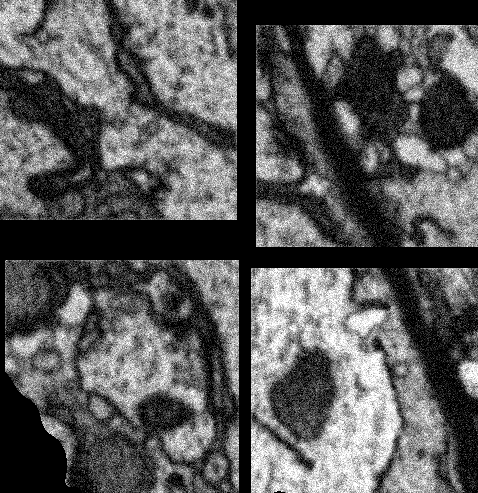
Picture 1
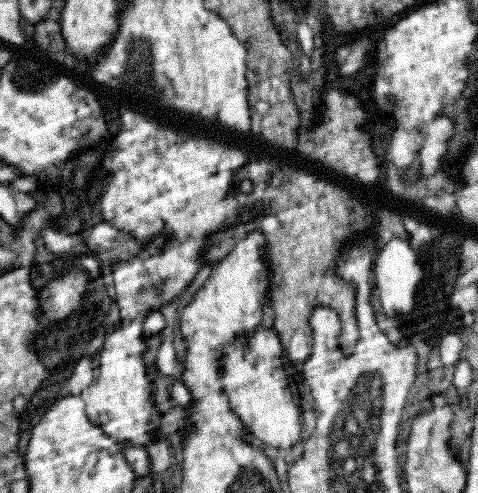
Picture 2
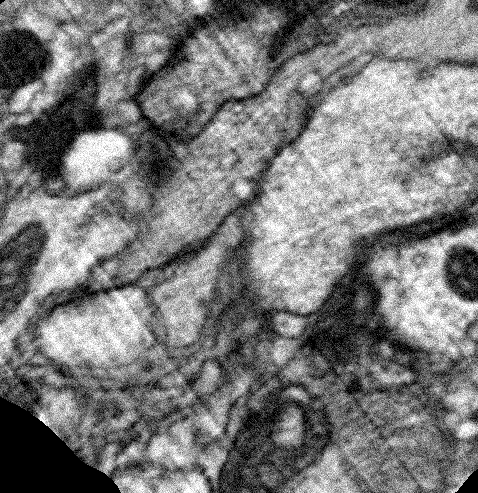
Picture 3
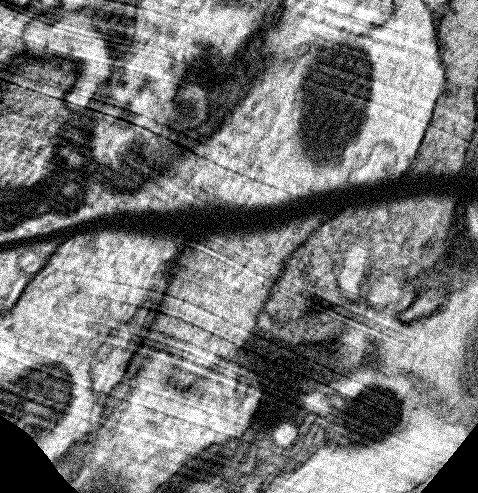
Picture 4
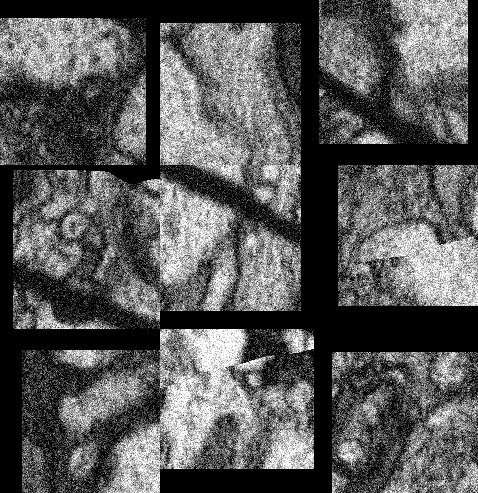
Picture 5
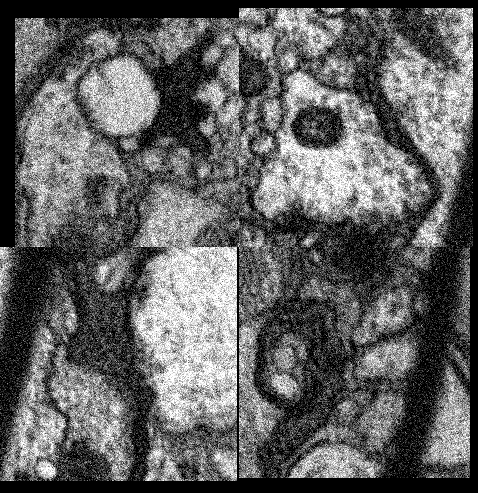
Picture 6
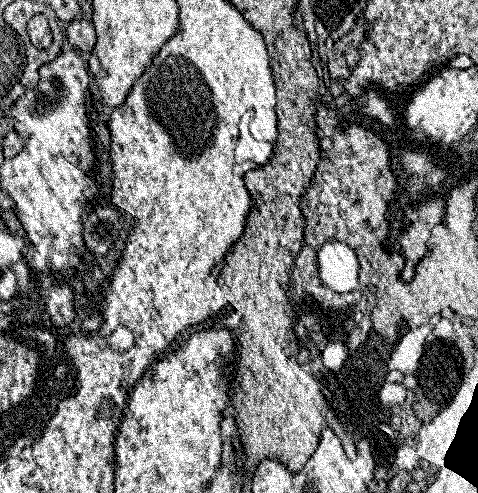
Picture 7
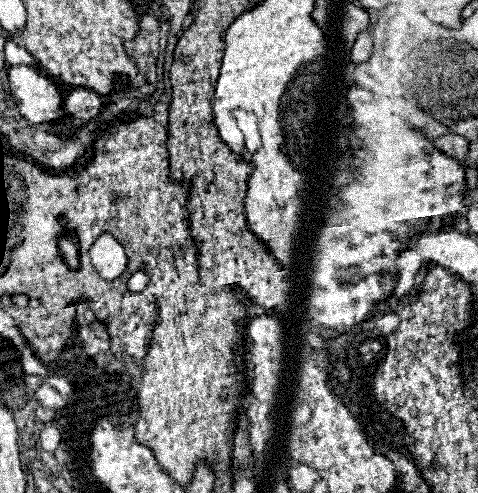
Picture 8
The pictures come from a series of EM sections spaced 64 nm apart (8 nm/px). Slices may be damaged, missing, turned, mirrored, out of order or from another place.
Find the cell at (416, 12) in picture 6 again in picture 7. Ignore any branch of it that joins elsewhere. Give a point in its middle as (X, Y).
(179, 201)

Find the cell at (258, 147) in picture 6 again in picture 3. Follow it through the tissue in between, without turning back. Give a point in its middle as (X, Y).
(477, 330)

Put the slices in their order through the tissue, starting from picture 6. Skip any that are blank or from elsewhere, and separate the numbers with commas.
6, 5, 3, 2, 1, 7, 4, 8

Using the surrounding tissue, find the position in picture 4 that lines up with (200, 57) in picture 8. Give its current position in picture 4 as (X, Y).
(449, 130)

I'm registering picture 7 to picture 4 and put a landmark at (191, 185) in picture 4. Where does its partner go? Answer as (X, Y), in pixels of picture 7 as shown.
(139, 277)

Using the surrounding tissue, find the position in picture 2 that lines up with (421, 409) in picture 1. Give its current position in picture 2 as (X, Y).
(263, 53)

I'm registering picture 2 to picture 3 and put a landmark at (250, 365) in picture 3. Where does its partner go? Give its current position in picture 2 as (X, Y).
(137, 282)

